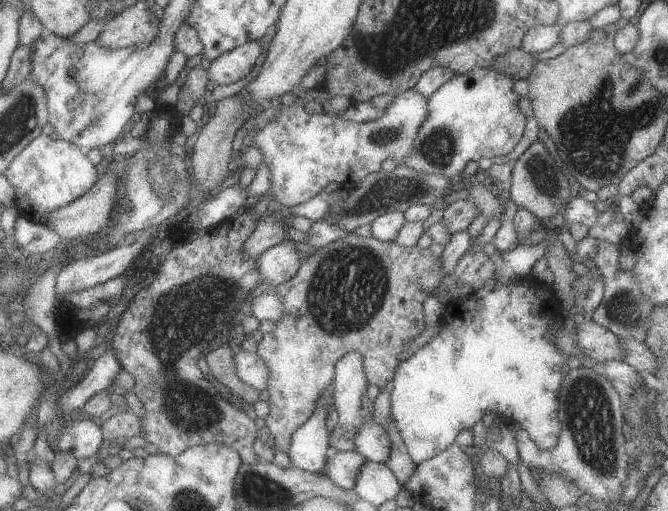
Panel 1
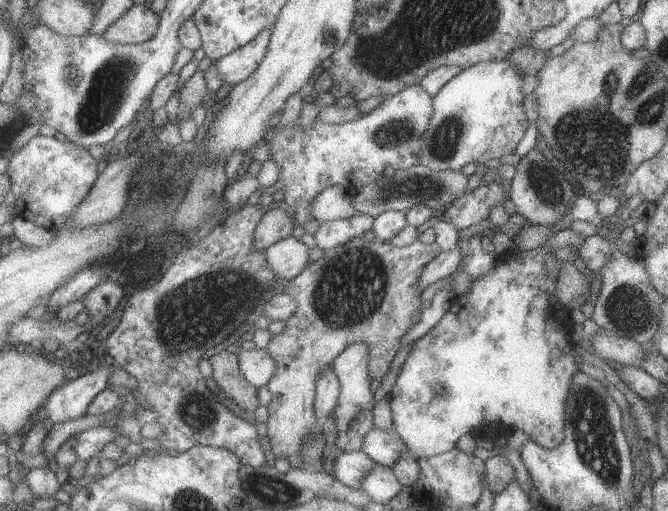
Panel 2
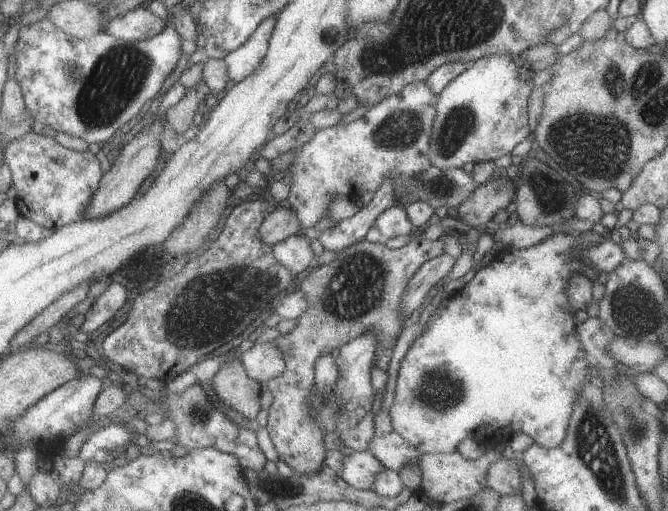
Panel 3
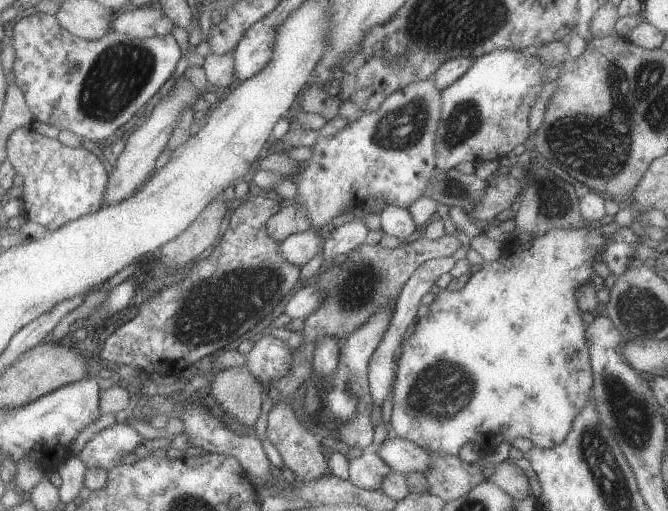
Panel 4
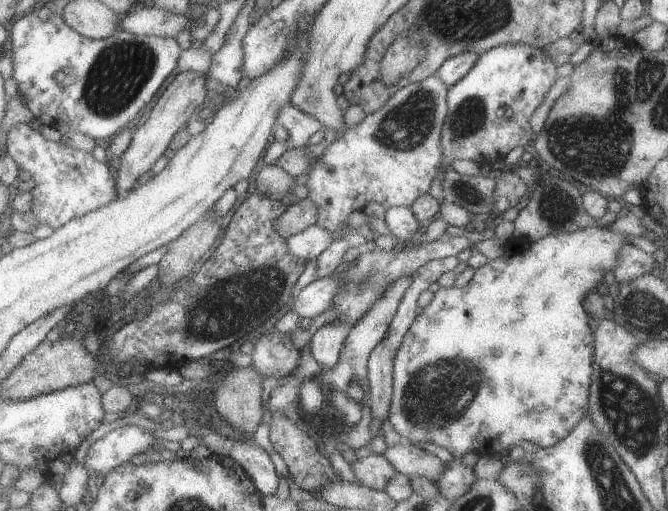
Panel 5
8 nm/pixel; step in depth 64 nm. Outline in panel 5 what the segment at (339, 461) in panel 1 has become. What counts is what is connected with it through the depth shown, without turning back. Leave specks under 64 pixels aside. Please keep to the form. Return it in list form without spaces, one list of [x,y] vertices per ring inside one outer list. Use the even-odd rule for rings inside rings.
[[[365,451],[361,459],[353,464],[353,472],[361,485],[385,491],[398,469],[385,456]]]

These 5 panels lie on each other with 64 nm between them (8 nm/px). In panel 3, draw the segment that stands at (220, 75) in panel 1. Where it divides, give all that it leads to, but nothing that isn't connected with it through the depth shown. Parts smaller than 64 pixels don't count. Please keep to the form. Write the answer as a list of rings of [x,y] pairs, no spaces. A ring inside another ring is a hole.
[[[281,11],[263,20],[260,27],[247,42],[237,50],[230,52],[224,59],[228,64],[233,84],[240,83],[261,66],[270,51],[270,40],[275,32]]]

